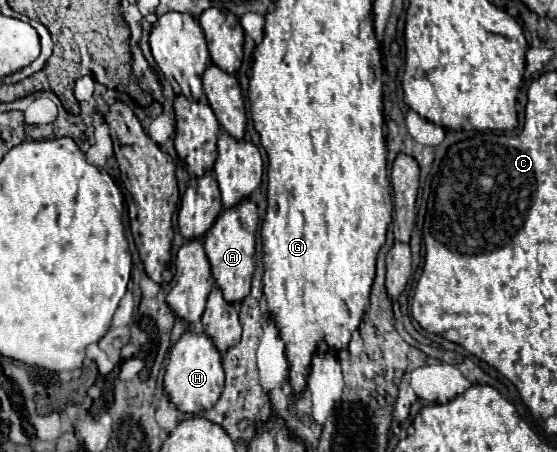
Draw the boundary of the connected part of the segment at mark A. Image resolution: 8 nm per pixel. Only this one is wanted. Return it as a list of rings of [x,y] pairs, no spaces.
[[[243,200],[235,208],[225,210],[213,228],[203,238],[203,248],[211,264],[215,284],[223,298],[231,304],[239,304],[251,290],[251,276],[255,270],[255,234],[257,234],[257,206],[251,200]]]

